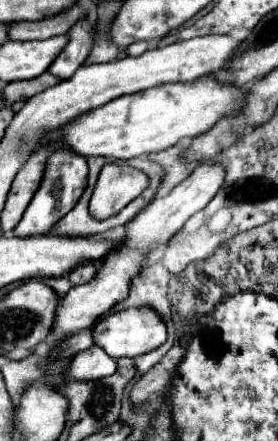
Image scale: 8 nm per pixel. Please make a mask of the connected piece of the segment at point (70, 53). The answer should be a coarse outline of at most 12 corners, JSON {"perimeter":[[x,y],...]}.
{"perimeter":[[79,20],[69,44],[49,66],[61,80],[71,78],[93,46],[93,32]]}

